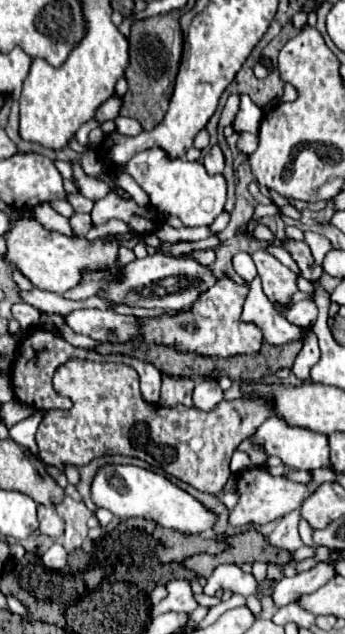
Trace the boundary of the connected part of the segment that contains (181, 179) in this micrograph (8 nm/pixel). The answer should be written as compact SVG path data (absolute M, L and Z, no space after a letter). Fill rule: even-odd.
M147 149L143 153L137 153L127 163L125 173L129 173L143 187L143 191L149 193L151 205L157 211L167 211L171 215L177 215L185 227L211 225L225 207L227 183L223 175L207 175L205 167L197 161L187 161L187 159L171 161L167 159L165 151Z

